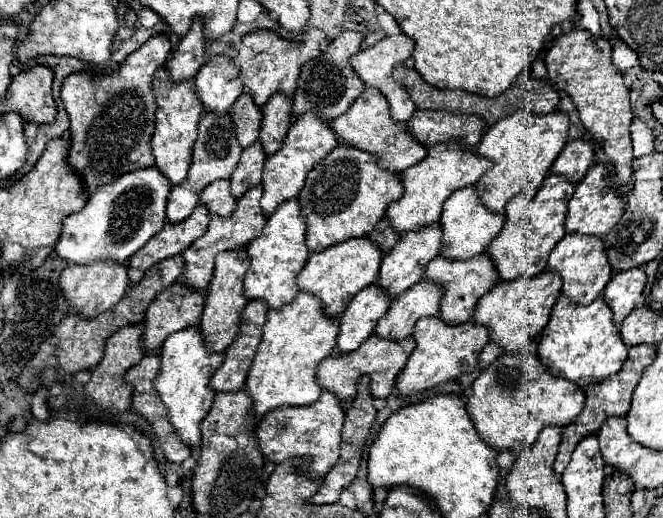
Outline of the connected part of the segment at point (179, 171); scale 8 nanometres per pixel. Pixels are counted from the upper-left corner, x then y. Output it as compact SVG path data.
M166 66L156 70L156 78L152 82L154 96L156 96L156 130L152 136L152 152L156 156L156 166L160 172L170 180L172 186L180 184L190 168L192 160L192 146L196 142L196 126L202 116L202 102L198 102L198 94L194 94L194 80L188 82L174 82Z

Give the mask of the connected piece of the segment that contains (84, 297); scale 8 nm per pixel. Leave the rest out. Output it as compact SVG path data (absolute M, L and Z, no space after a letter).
M94 262L92 266L66 266L60 276L60 286L66 300L84 318L94 318L112 308L130 286L128 266L120 262Z

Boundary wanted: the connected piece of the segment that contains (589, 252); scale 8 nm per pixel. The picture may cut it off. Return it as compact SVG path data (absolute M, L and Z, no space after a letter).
M566 234L548 258L548 268L562 278L562 292L578 304L594 302L612 278L610 262L606 262L602 238L586 238L584 234Z

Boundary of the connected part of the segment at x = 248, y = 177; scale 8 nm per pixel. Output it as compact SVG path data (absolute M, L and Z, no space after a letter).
M254 142L250 148L246 148L242 152L240 162L230 176L230 182L232 182L230 188L232 188L234 198L240 198L248 188L260 184L264 160L266 160L266 154L264 154L260 142Z

